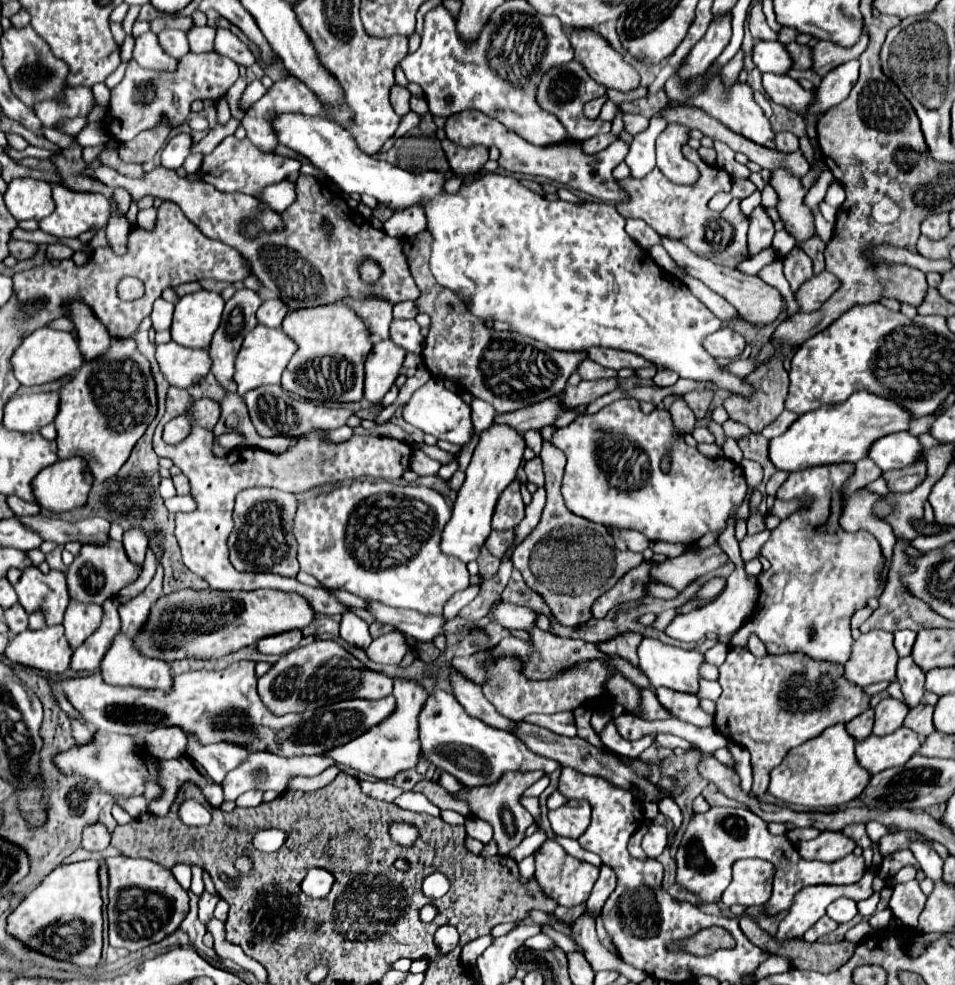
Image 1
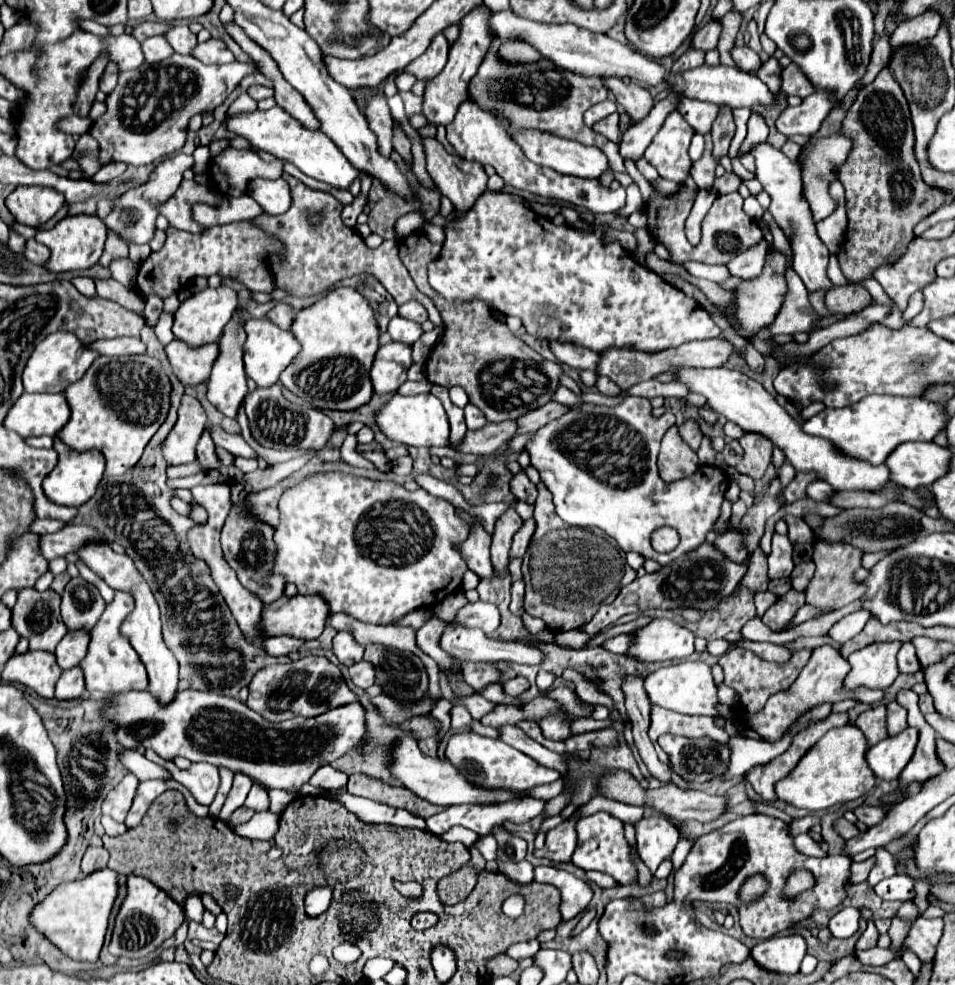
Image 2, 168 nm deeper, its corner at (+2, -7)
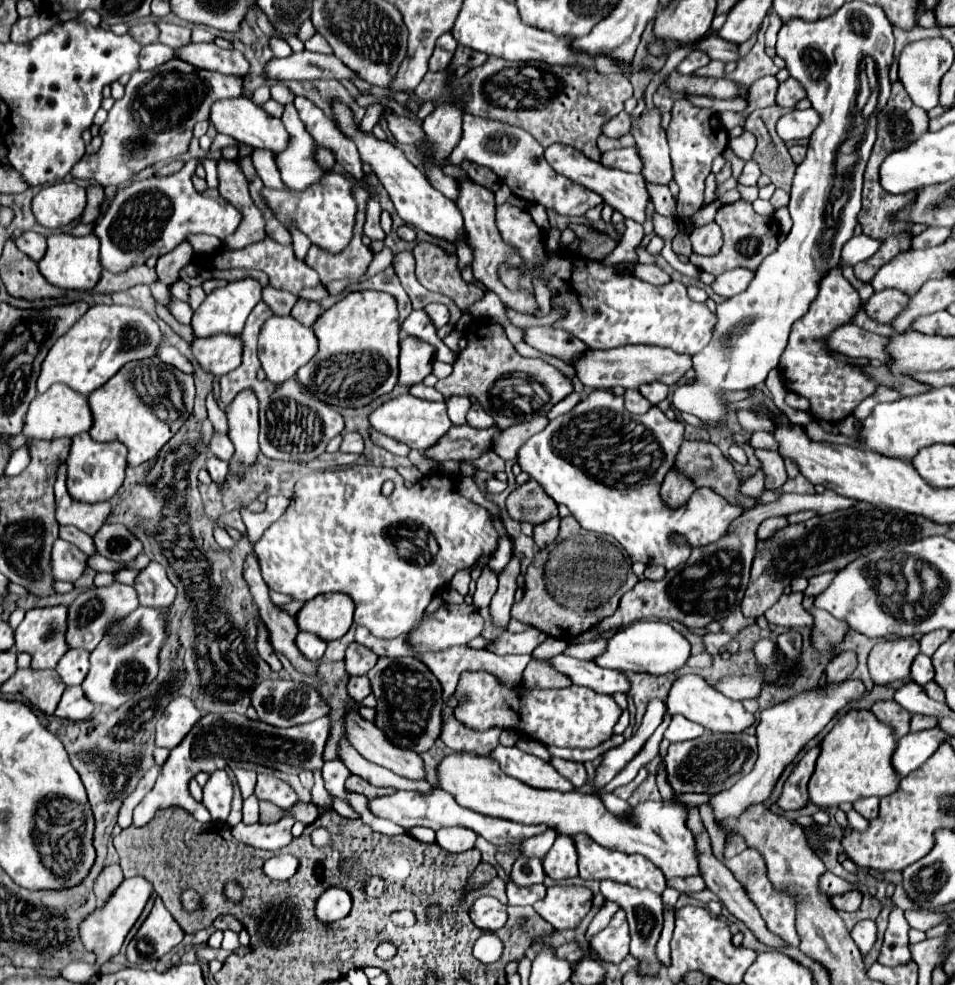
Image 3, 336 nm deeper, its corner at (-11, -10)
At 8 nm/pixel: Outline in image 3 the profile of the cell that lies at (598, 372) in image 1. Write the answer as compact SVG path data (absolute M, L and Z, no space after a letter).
M627 389L625 395L623 395L623 399L625 399L625 407L627 407L627 411L637 413L637 415L647 413L647 409L651 407L651 403L649 403L637 389Z

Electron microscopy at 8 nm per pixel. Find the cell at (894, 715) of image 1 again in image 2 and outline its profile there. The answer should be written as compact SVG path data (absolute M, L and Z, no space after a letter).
M890 702L886 704L888 708L888 734L894 736L898 732L902 732L904 728L908 728L908 722L906 722L906 708L902 708L898 702Z

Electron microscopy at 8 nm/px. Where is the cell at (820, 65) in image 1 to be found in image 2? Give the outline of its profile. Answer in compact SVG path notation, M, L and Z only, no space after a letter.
M790 64L790 66L786 66L782 70L782 86L780 86L780 90L786 96L800 96L800 98L806 98L806 96L810 96L814 92L808 78L794 64Z

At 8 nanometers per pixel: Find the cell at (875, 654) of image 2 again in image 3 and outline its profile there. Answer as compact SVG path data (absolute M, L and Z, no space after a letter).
M915 637L877 643L869 653L871 679L875 685L887 685L891 681L909 677L909 669L917 653L919 641Z

